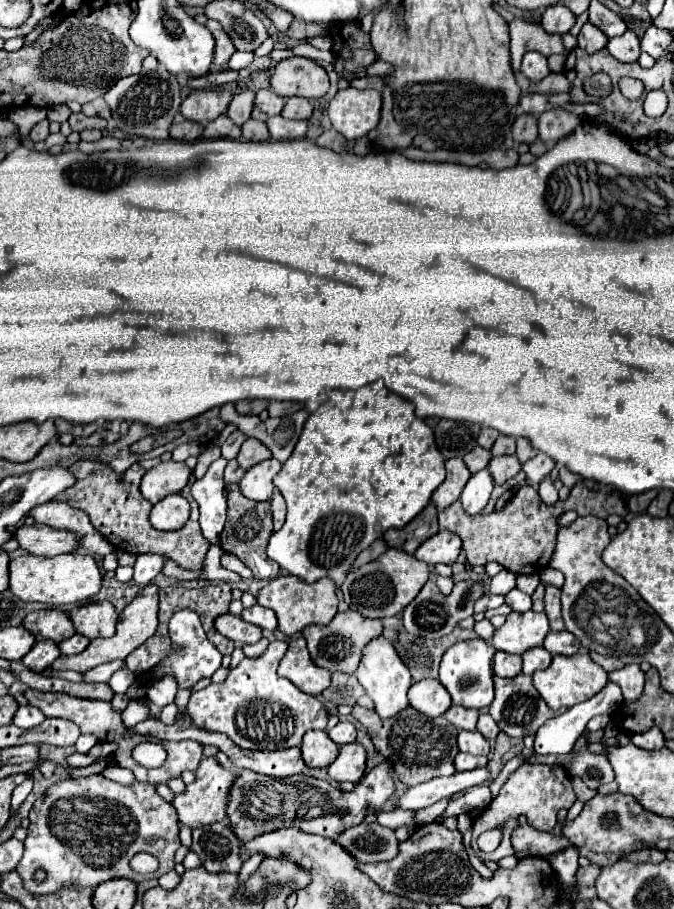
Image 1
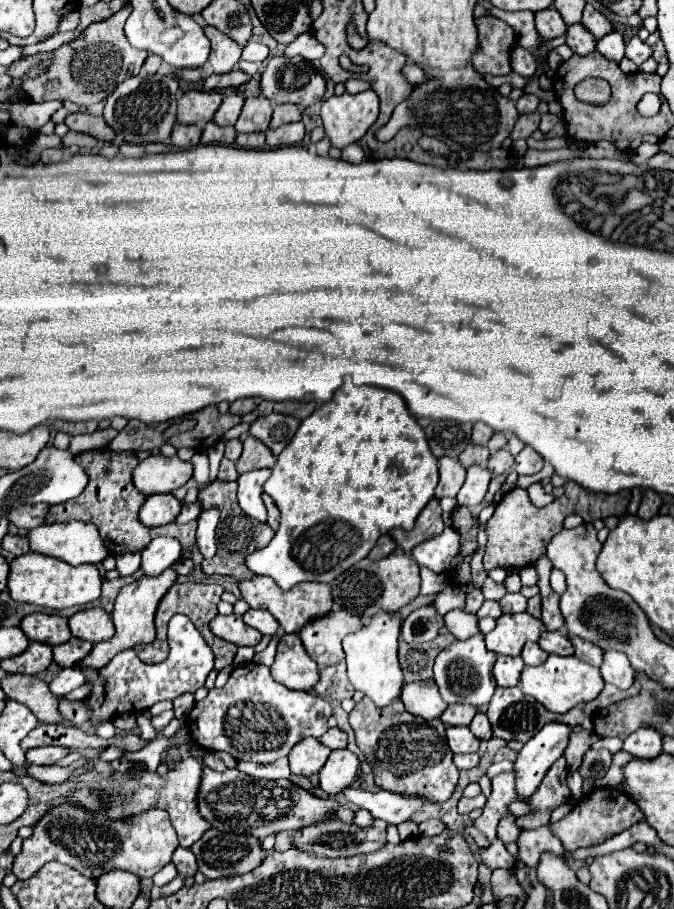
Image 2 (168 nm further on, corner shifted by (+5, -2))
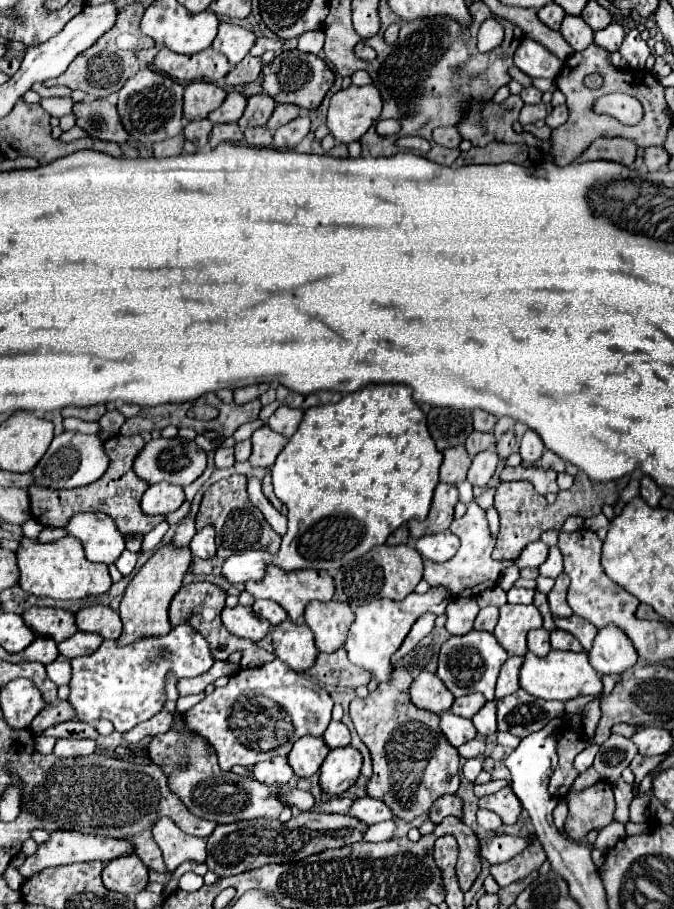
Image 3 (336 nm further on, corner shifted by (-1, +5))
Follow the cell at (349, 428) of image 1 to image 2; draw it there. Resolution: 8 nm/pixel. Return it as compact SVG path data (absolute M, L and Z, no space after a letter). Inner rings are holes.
M347 380L333 400L301 422L293 440L277 456L277 464L263 490L281 510L281 524L267 548L245 558L249 572L273 578L281 590L291 590L295 584L309 580L331 584L339 574L363 560L379 536L391 528L413 528L415 518L433 498L439 482L437 468L437 458L429 452L423 428L397 392L377 386L355 386Z

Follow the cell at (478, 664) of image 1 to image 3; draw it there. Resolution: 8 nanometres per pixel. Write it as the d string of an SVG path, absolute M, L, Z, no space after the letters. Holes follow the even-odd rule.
M473 629L467 635L451 637L441 645L437 675L455 697L463 697L469 693L483 693L491 701L499 677L499 667L505 663L507 657L509 653L497 643L497 639L491 633Z

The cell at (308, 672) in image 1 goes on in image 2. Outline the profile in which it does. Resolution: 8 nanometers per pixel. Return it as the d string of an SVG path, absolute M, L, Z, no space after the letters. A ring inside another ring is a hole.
M283 634L277 644L273 678L291 690L311 690L319 680L319 666L305 652L299 634Z

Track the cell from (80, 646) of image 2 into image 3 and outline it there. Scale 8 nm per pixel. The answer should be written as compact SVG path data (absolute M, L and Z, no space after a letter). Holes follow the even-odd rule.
M77 631L73 637L61 641L57 647L59 647L59 653L65 659L73 659L73 657L79 657L79 655L91 655L93 651L99 649L101 643L103 643L103 637L99 637L97 633Z

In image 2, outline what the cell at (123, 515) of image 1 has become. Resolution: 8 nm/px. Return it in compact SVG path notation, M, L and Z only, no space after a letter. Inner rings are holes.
M107 448L91 450L91 452L79 454L77 462L89 474L87 488L75 500L67 500L63 504L49 506L51 512L45 518L45 524L69 522L69 520L91 522L91 524L95 524L99 528L101 538L105 540L105 546L109 548L109 552L113 556L127 554L127 552L141 552L153 538L157 538L157 536L171 536L171 538L177 538L181 542L183 558L189 558L189 548L195 544L195 530L197 530L197 522L195 520L189 522L189 524L175 524L175 522L171 522L167 526L155 526L155 528L147 528L147 526L143 526L139 522L137 512L139 512L145 496L141 492L137 492L137 488L133 486L133 480L131 480L133 468L139 464L135 452L131 452L131 450L111 452Z

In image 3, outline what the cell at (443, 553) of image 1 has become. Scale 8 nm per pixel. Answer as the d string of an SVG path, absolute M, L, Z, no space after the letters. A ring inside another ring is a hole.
M441 531L441 533L435 533L435 535L425 535L421 539L417 539L415 547L417 551L429 559L429 561L435 561L435 563L443 563L447 559L451 559L457 549L459 549L459 537L455 537L451 531Z

